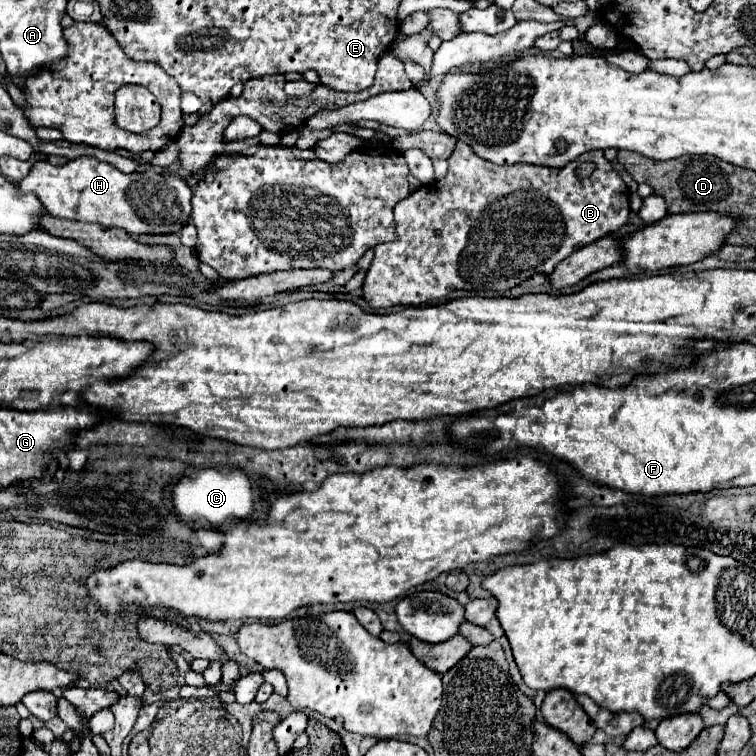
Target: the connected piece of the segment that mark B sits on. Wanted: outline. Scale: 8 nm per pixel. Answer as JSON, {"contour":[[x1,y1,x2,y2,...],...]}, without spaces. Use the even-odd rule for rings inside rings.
{"contour":[[458,142,456,144,456,150,452,152,450,160,448,160,450,168,448,168,448,174,442,178,442,180,436,180,432,184,426,184,426,186,420,186,416,192,412,192,406,200,398,202,396,208,394,208,394,224,396,224,396,240,394,242,388,242,388,244,378,244,374,248,374,260,372,260,372,266,366,274,366,280,364,280,364,300,372,306,372,308,390,308,390,306,418,306,418,304,424,304,428,300,440,300,440,298,446,298,452,290,466,290,466,292,472,292,472,290,510,290,514,286,518,286,520,282,532,278,534,274,552,274,552,270,558,266,558,262,562,262,564,258,568,258,574,250,582,248,582,246,588,246,592,242,596,242,598,238,604,238,612,232,616,232,622,224,626,224,628,220,628,214,630,214,630,192,628,192,628,186,626,182,620,178,620,174,612,168,612,164,604,158,604,152,602,150,592,150,588,154,582,154,580,158,568,162,568,166,564,168,544,168,544,166,534,166,534,164,514,164,514,166,498,166,498,164,492,164,488,160,482,160,478,158,464,142],[582,162,594,162,596,168,592,172,592,176,588,178,578,178,574,174,576,166,582,164]]}

